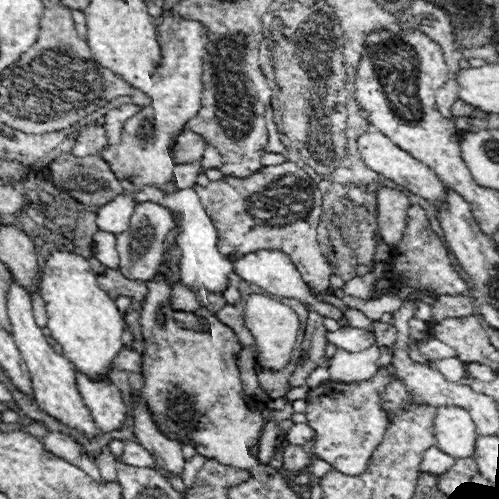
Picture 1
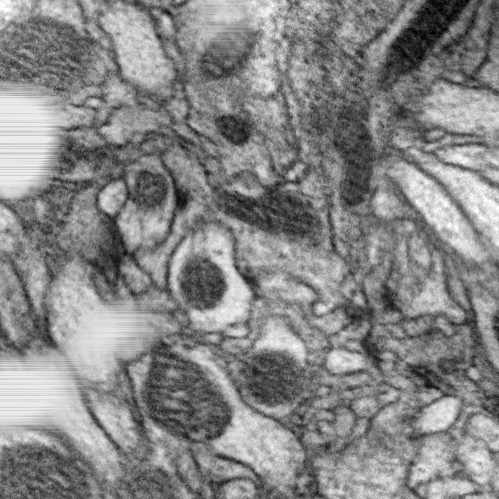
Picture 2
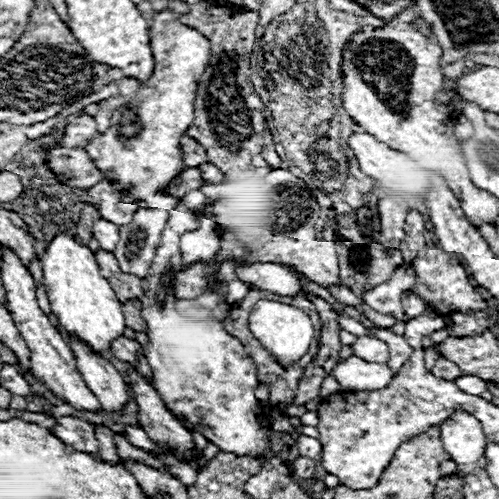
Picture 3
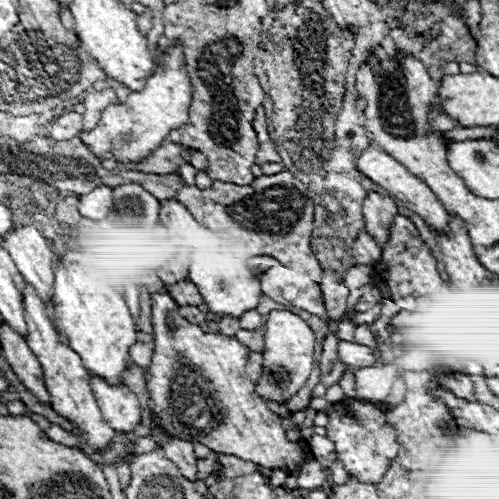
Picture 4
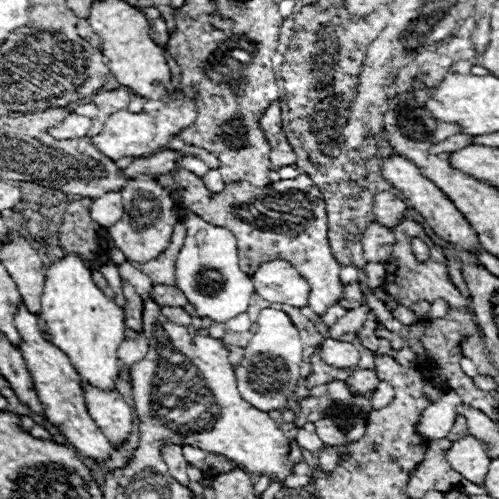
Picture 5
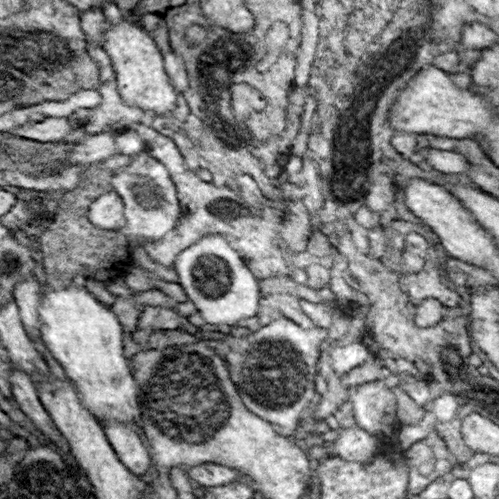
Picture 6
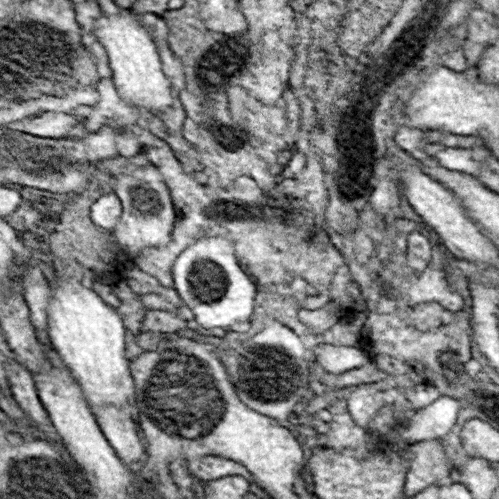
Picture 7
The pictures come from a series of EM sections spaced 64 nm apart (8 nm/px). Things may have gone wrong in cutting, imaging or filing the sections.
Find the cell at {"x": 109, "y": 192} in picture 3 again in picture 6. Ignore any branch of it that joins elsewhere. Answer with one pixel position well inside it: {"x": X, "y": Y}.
{"x": 106, "y": 211}

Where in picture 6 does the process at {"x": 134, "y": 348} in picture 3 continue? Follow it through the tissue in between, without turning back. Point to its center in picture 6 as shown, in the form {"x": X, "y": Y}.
{"x": 158, "y": 340}

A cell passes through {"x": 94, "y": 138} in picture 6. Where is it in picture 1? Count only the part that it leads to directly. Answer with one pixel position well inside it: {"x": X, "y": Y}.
{"x": 154, "y": 145}

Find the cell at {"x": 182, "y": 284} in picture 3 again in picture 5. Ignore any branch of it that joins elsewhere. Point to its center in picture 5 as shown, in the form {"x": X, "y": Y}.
{"x": 164, "y": 295}

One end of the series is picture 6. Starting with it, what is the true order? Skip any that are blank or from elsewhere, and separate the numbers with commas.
6, 7, 2, 5, 4, 1, 3

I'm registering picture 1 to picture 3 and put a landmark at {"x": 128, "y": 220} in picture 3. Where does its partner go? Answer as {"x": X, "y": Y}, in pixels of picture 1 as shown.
{"x": 128, "y": 228}

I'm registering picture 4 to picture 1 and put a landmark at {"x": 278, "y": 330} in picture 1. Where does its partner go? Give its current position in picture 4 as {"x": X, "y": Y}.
{"x": 295, "y": 345}

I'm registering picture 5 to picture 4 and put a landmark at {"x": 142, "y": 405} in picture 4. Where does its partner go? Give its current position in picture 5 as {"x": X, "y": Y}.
{"x": 129, "y": 402}

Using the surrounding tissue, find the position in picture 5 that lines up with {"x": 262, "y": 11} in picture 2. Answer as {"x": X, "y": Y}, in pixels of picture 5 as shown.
{"x": 264, "y": 21}

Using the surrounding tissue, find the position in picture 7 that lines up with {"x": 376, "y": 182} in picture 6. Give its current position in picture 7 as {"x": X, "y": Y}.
{"x": 381, "y": 177}

